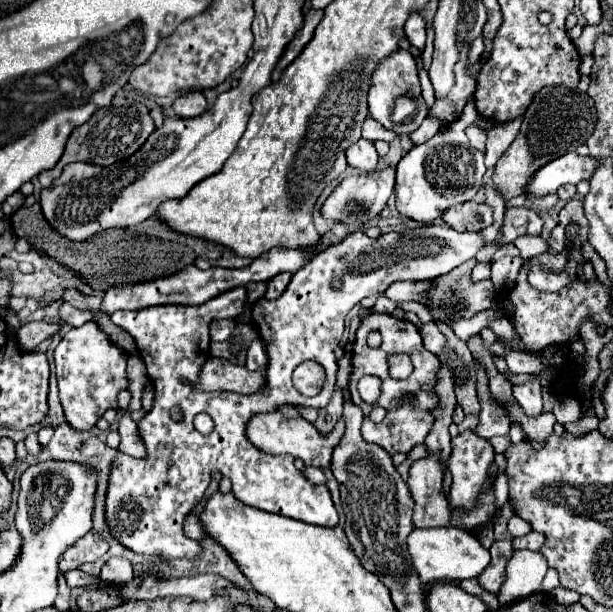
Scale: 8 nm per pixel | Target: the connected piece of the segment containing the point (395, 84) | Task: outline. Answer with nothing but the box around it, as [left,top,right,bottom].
[368,50,428,134]

